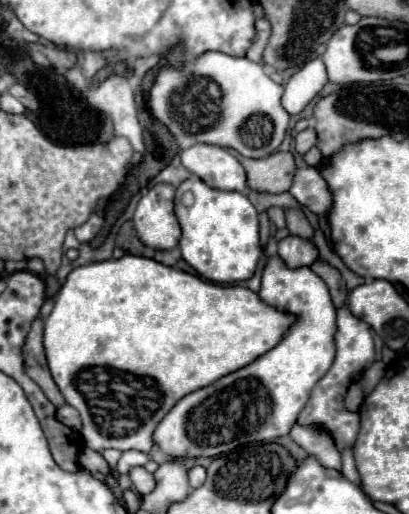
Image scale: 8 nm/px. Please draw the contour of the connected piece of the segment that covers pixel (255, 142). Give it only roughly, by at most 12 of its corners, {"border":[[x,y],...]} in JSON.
{"border":[[246,57],[162,67],[152,113],[174,137],[272,155],[284,87]]}

